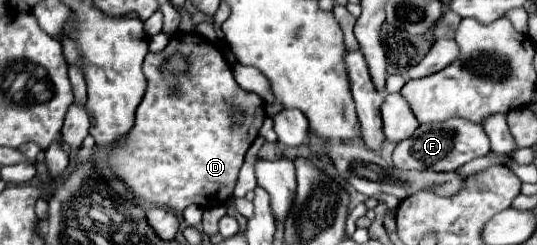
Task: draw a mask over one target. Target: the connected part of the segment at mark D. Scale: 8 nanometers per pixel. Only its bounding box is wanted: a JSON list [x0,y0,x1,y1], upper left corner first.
[108,33,266,211]

